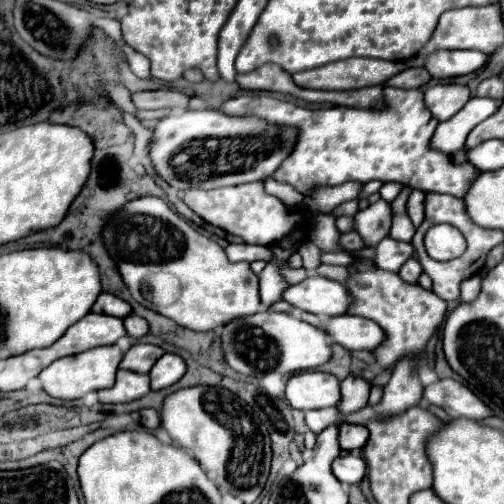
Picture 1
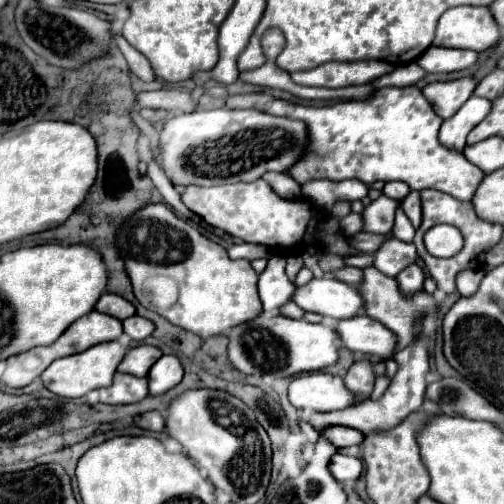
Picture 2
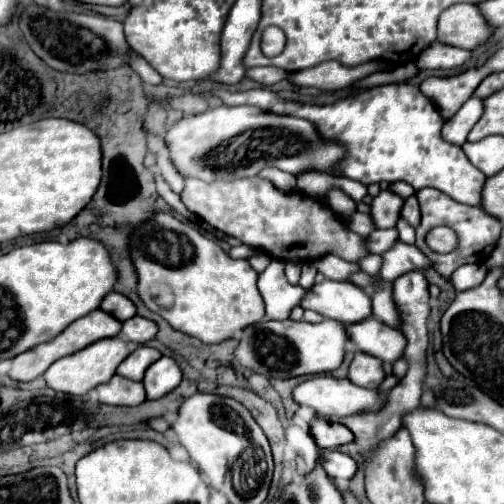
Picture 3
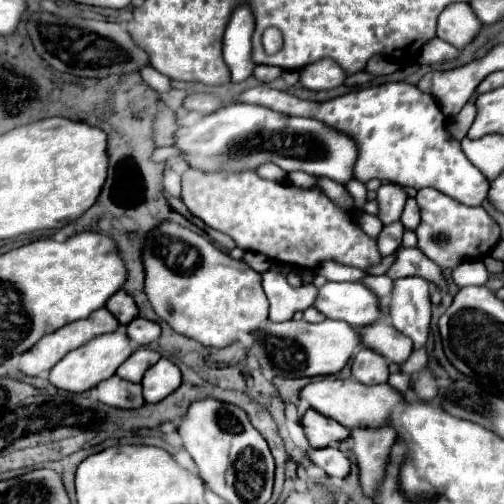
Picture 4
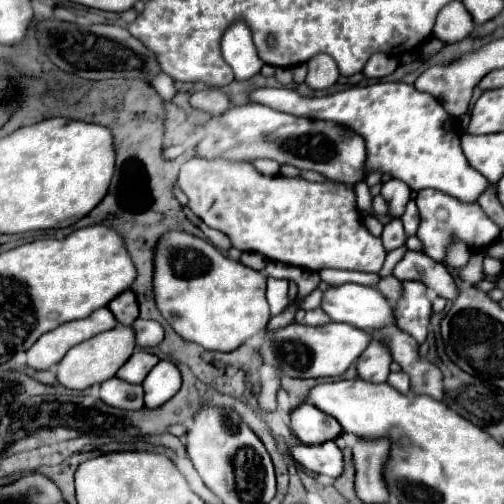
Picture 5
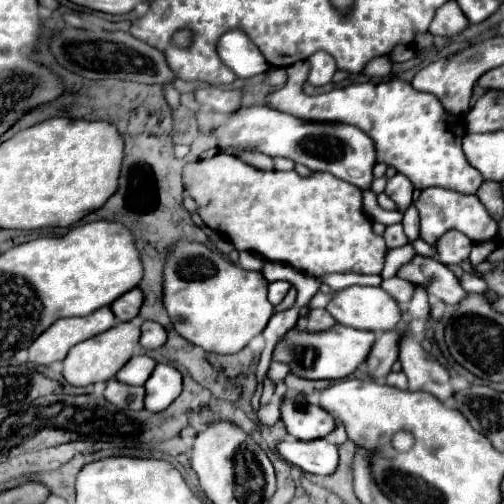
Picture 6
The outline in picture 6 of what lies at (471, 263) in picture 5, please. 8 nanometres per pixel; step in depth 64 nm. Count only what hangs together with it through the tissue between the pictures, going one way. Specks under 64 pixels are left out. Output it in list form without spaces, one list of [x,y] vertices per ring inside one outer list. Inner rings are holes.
[[[494,238],[474,244],[474,248],[472,248],[472,252],[470,252],[470,262],[472,262],[472,266],[484,262],[484,260],[490,256],[490,252],[492,252],[494,248],[496,248],[496,240],[494,240]]]

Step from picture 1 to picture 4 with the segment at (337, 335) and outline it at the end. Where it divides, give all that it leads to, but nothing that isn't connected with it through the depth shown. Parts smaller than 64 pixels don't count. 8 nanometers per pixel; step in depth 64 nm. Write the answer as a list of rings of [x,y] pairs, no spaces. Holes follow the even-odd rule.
[[[376,322],[360,328],[360,336],[362,346],[380,352],[386,360],[396,364],[404,364],[414,350],[412,340],[408,340],[408,336],[404,336],[402,332],[396,332],[396,328],[386,322]]]

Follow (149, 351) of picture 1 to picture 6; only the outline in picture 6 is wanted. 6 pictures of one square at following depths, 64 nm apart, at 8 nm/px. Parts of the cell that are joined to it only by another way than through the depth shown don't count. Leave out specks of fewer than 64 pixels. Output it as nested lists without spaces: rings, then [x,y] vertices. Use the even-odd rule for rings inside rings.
[[[132,356],[132,360],[128,360],[124,368],[120,368],[116,380],[130,386],[144,386],[144,382],[150,378],[154,368],[156,362],[150,356]]]

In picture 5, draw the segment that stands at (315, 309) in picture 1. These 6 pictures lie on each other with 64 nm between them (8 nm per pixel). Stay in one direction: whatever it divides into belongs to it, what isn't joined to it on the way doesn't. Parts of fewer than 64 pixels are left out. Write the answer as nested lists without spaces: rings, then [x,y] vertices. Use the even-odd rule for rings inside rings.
[[[362,284],[330,286],[324,292],[320,308],[334,322],[346,322],[354,328],[368,332],[376,332],[394,324],[392,304],[378,288],[372,286]]]

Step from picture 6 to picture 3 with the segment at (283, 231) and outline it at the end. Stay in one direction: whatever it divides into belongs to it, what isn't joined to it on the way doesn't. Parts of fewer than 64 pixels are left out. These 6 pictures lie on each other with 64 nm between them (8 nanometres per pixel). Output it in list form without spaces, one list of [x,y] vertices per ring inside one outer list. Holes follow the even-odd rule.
[[[258,176],[244,180],[214,180],[212,184],[186,178],[180,196],[186,208],[204,218],[212,228],[238,238],[250,248],[260,248],[278,260],[318,260],[320,256],[334,254],[346,262],[360,262],[370,254],[366,240],[350,232],[326,202],[304,196],[302,192],[280,192],[270,180]]]

